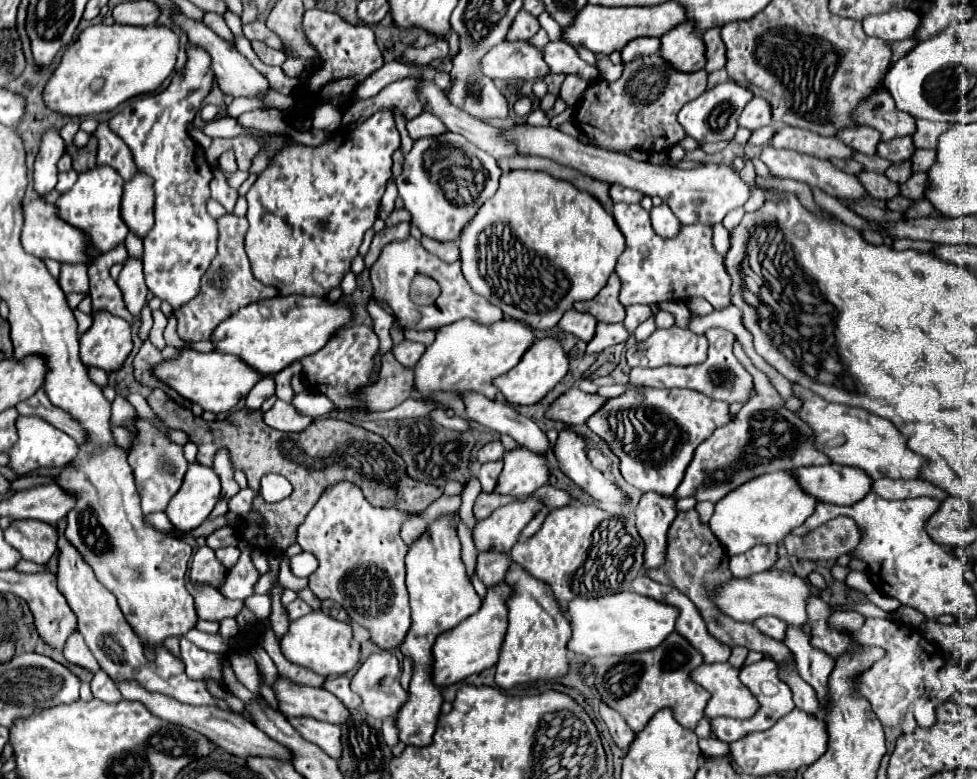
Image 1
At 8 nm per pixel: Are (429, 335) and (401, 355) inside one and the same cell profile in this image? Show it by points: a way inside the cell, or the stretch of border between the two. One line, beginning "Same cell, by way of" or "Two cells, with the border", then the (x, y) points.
Two cells, with the border (405, 339), (407, 339), (408, 341), (416, 341), (416, 343), (422, 343), (426, 346), (426, 348)

